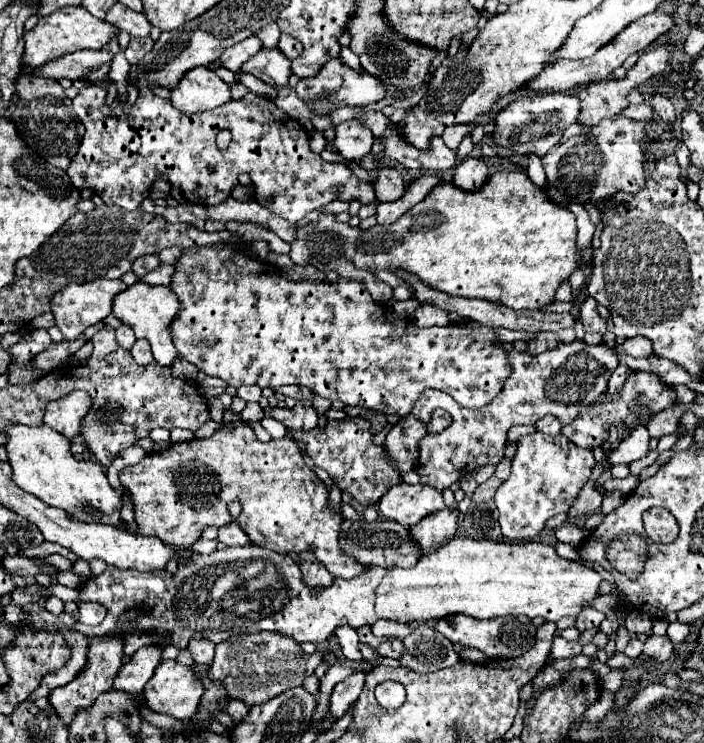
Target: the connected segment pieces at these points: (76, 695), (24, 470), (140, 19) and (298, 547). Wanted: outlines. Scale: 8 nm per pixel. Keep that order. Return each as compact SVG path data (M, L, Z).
M115 629L113 631L113 635L101 635L101 637L89 637L89 659L87 659L87 663L85 663L85 671L81 671L81 675L77 675L77 679L73 679L73 683L67 683L65 687L57 687L57 689L53 689L51 691L51 695L49 695L49 703L53 705L53 709L59 713L59 717L63 719L63 723L65 725L69 725L71 723L71 719L73 719L73 715L77 713L75 709L85 709L85 707L89 707L101 693L105 693L107 689L111 689L113 687L113 679L117 677L117 671L121 669L121 665L123 665L123 649L125 649L125 637L129 635L129 633L135 633L135 631L129 631L129 629Z
M9 425L5 427L5 449L7 449L7 457L9 457L9 465L13 467L13 481L25 489L27 493L37 495L39 499L43 499L47 505L51 507L61 507L65 509L67 515L73 515L73 519L81 519L81 523L105 523L105 525L119 525L119 511L121 511L121 493L115 491L109 483L107 477L103 475L103 469L99 463L93 461L75 461L75 457L71 455L71 441L65 439L65 435L53 431L47 425L39 425L39 427L29 427L29 425Z
M119 1L107 11L107 21L117 29L127 31L131 37L147 37L151 33L151 23L145 19L145 13L137 13Z
M245 423L223 425L209 439L171 443L163 451L147 453L141 463L125 467L121 471L121 485L133 497L137 533L159 537L169 545L191 547L199 539L205 527L209 525L223 527L225 523L231 523L231 513L227 509L227 503L239 501L241 503L239 523L255 545L273 549L277 553L291 553L291 551L301 553L307 551L307 547L315 545L315 557L325 565L325 569L333 577L341 577L341 579L353 579L361 575L361 571L367 571L367 565L357 563L353 557L341 551L339 545L341 517L327 509L329 495L323 481L305 465L301 449L289 437L261 443L255 431Z

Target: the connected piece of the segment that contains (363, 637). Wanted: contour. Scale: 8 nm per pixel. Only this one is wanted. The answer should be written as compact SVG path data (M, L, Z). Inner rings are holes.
M363 626L358 630L359 641L371 645L376 649L383 641L386 641L390 638L376 638L371 631L370 626Z

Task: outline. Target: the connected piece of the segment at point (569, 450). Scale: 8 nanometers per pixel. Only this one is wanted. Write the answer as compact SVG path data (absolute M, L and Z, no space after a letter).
M535 431L521 437L511 463L511 477L501 483L495 493L503 537L509 541L529 541L537 537L551 517L567 513L575 505L577 495L587 483L593 465L593 451L585 451L583 447L569 443L569 439L565 439L561 433L545 435Z

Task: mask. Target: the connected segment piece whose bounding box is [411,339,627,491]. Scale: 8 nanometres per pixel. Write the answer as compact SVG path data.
M577 339L571 343L559 343L553 351L545 351L535 357L513 349L507 353L507 359L513 369L511 375L505 381L501 393L483 409L465 409L457 405L455 399L449 397L449 393L425 389L411 414L428 424L432 412L441 407L453 417L453 423L445 427L441 433L427 433L421 439L421 457L417 469L421 475L421 483L427 483L443 491L451 487L455 481L459 481L463 473L471 473L479 465L497 465L503 459L505 437L509 427L513 425L533 425L547 413L559 415L561 425L569 425L573 419L577 419L577 411L581 411L585 403L593 403L599 399L599 395L605 393L607 381L611 373L617 369L617 357L621 353L627 353L625 345L587 345L585 341Z

